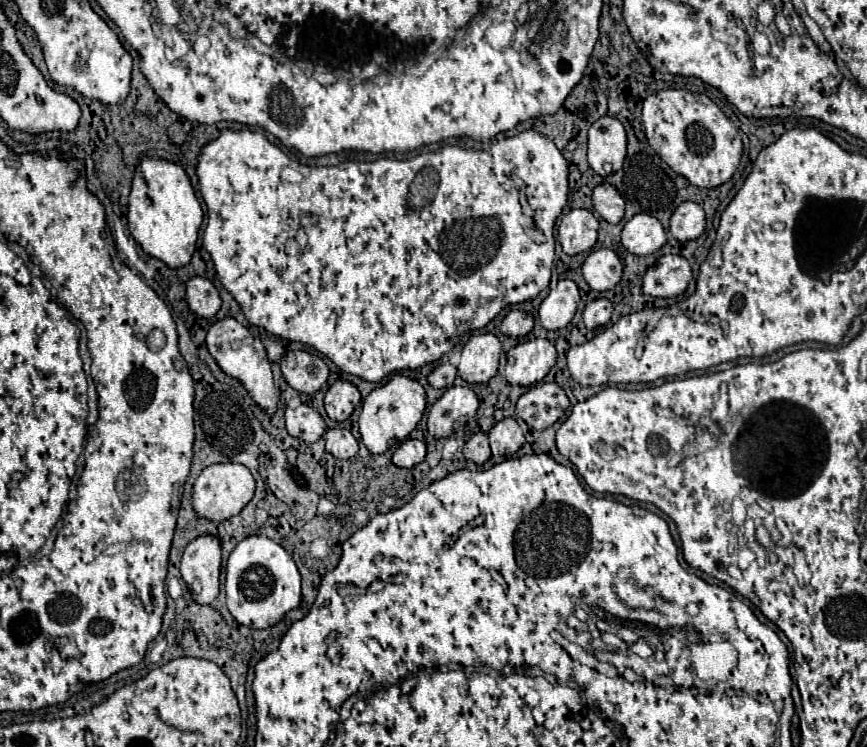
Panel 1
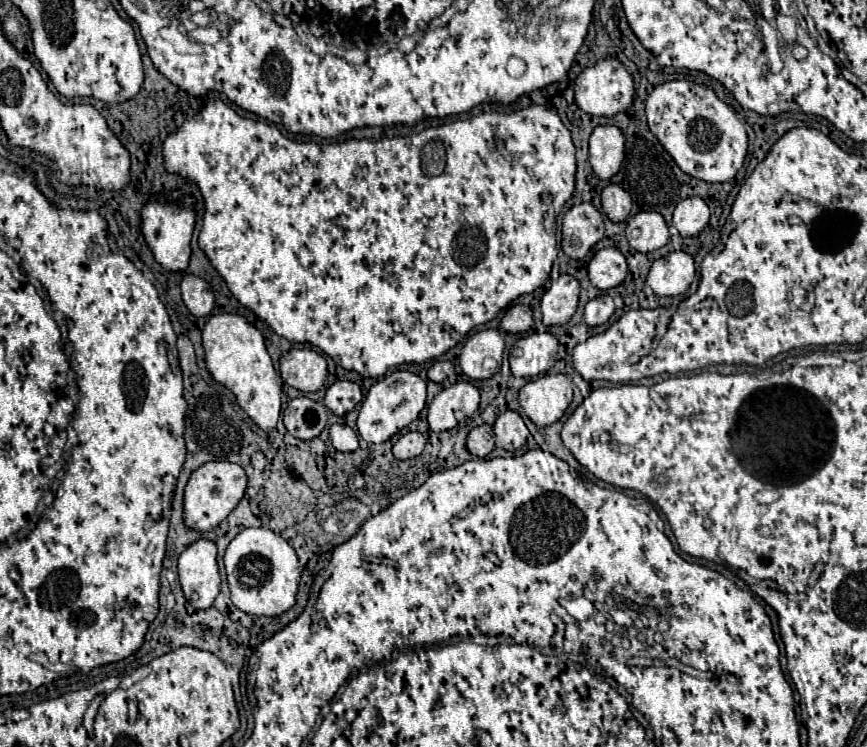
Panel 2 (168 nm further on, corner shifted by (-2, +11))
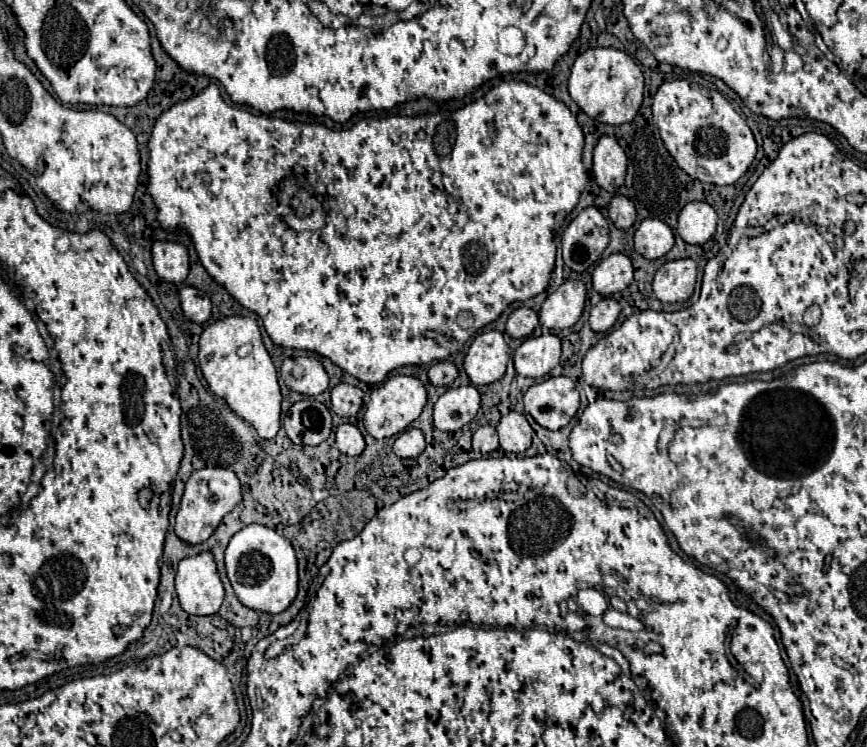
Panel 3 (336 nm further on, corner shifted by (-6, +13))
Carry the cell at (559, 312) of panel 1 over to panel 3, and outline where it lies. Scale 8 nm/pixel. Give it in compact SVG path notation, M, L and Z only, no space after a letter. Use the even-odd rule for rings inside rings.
M567 279L559 289L549 293L549 297L545 299L539 311L541 325L557 331L573 327L583 313L585 299L587 299L587 289L583 281Z

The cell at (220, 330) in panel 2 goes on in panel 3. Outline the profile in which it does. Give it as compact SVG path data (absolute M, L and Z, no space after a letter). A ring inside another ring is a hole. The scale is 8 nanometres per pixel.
M235 315L235 317L223 317L215 323L211 323L199 337L199 367L201 367L201 373L209 385L209 389L227 401L227 405L241 417L245 419L247 423L251 423L257 431L257 435L261 439L273 439L279 431L279 417L281 417L281 389L279 389L279 383L277 383L277 369L261 341L261 331L259 331L259 325L253 317L241 317L241 315ZM243 343L251 343L253 345L253 351L247 355L247 357L239 357L237 355L237 349L243 345Z

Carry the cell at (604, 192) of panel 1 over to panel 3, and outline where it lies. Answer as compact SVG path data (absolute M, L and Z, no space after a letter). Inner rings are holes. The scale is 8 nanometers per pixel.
M623 195L613 197L613 201L609 203L607 211L609 211L609 219L613 221L613 225L617 229L629 229L635 223L635 219L637 219L635 205Z

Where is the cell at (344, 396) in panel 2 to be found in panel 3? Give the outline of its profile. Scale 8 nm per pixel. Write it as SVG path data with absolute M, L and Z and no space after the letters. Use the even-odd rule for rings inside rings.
M339 383L331 389L331 405L333 413L337 413L339 417L353 417L363 405L363 391L359 387Z

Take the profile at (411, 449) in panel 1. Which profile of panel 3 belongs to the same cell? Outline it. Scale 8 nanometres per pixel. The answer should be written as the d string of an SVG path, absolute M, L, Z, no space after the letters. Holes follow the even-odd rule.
M407 429L403 431L397 441L393 443L393 453L401 459L411 459L421 455L425 449L425 437L419 429Z

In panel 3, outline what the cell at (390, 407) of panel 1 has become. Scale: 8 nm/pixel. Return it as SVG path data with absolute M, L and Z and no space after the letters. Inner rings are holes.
M407 375L389 377L383 385L379 385L371 393L371 401L365 409L363 425L365 425L367 433L373 435L375 439L385 439L385 437L397 435L403 429L407 429L421 415L421 409L425 407L425 403L427 403L427 391L417 377L407 377Z

